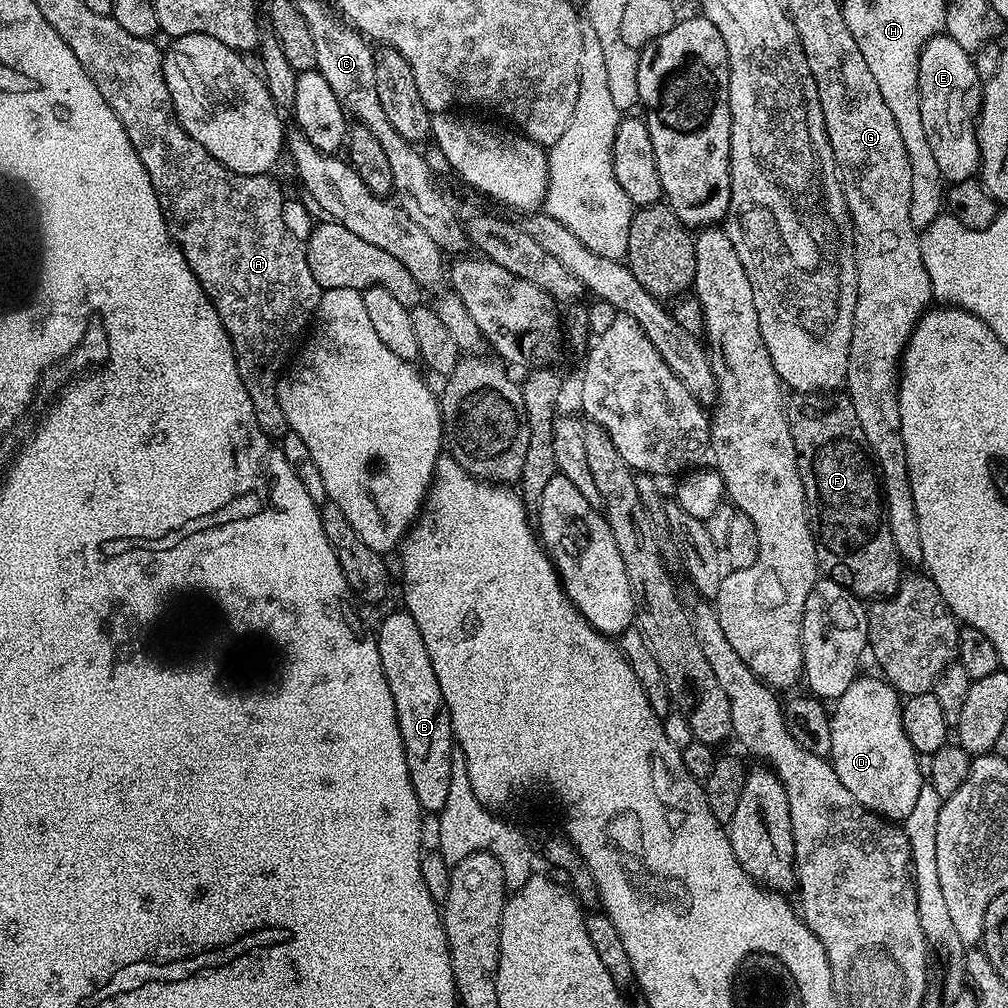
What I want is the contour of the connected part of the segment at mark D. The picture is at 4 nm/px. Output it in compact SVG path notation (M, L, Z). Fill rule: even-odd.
M861 675L848 687L846 694L842 694L839 700L835 701L830 712L830 763L838 774L838 782L842 782L842 786L846 786L850 794L854 794L862 807L878 813L886 820L904 822L917 803L919 790L926 784L926 780L922 775L921 757L914 750L914 746L910 746L906 730L902 730L902 697L887 680L876 676Z

